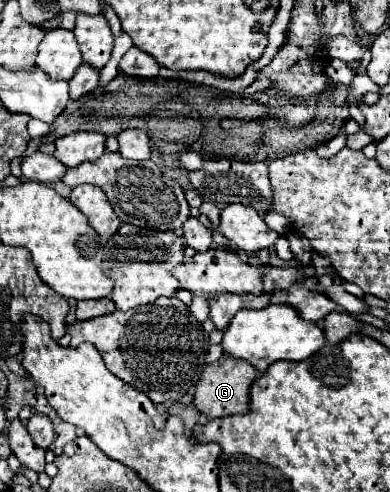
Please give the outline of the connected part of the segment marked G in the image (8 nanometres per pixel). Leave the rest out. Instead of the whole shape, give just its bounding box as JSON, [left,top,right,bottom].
[193,355,257,419]

